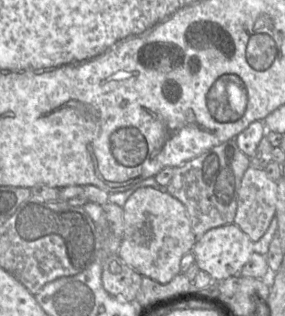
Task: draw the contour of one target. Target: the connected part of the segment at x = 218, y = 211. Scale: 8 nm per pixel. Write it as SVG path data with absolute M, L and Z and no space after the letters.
M234 138L174 167L174 175L166 191L186 207L197 239L211 228L234 223L241 180L250 166L250 158L239 149Z

